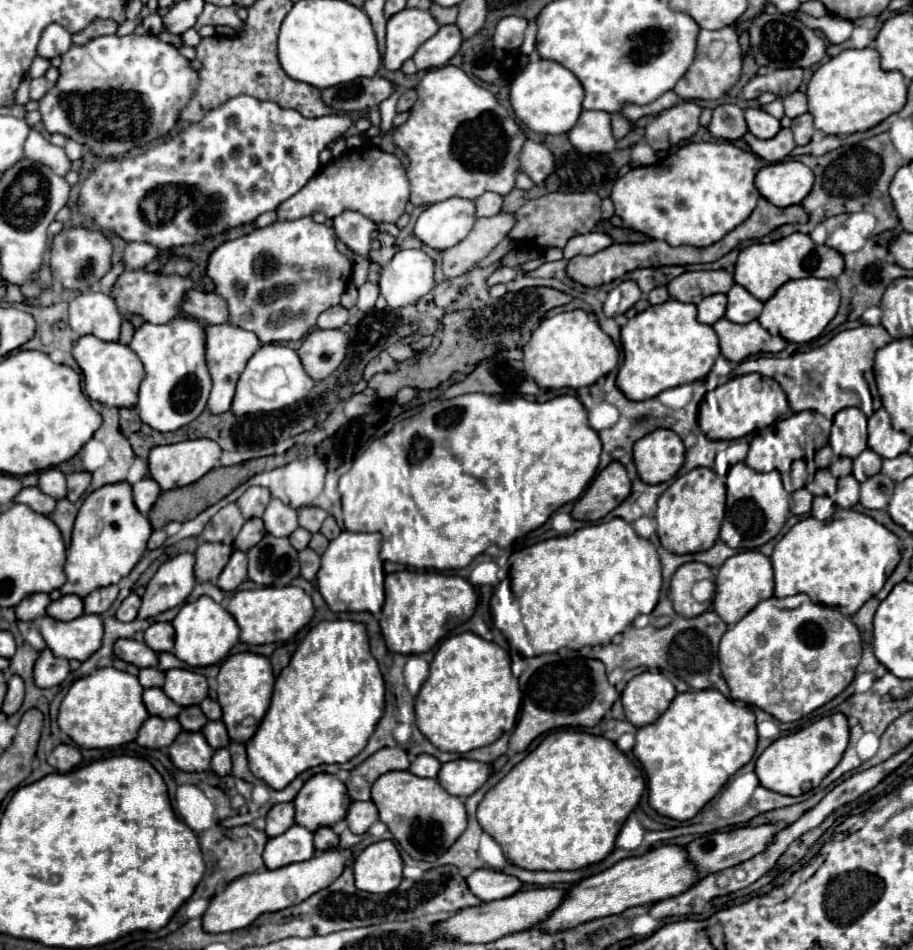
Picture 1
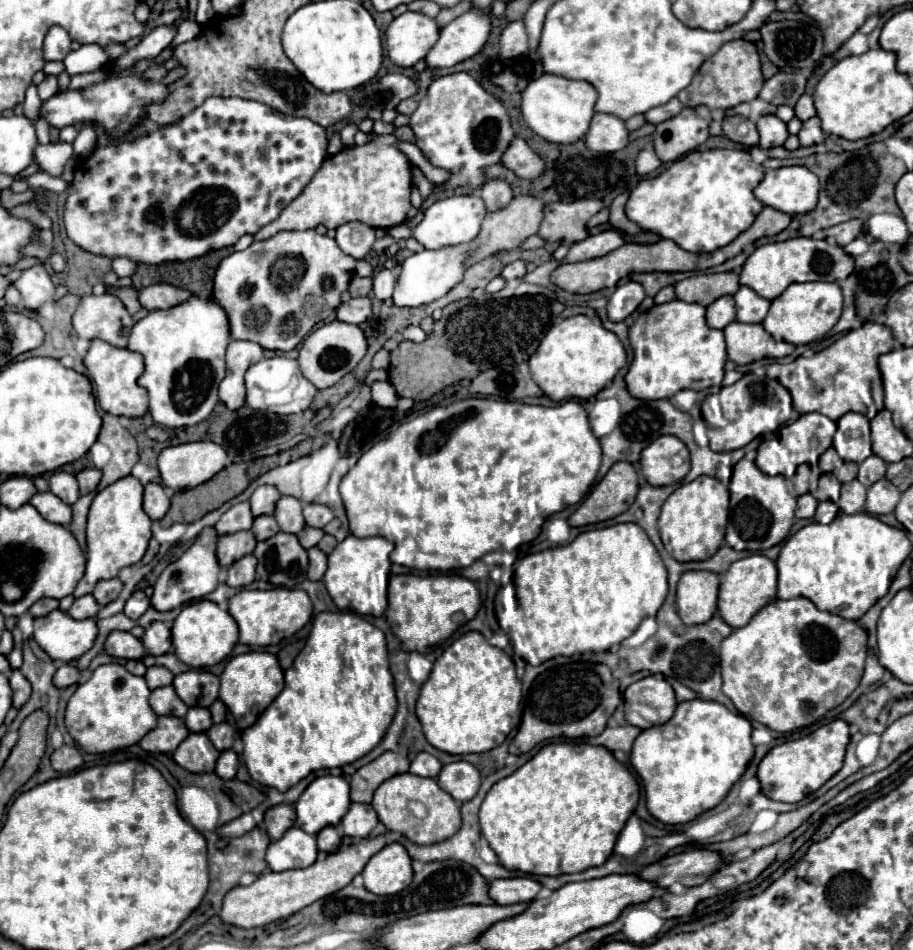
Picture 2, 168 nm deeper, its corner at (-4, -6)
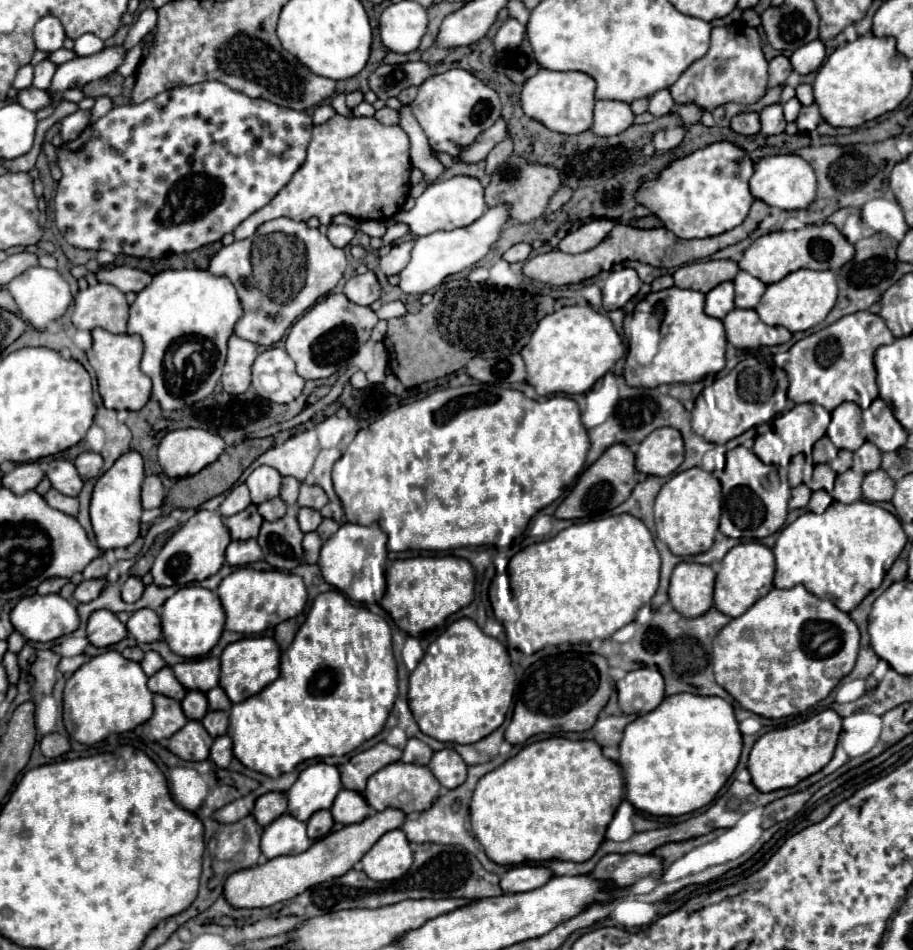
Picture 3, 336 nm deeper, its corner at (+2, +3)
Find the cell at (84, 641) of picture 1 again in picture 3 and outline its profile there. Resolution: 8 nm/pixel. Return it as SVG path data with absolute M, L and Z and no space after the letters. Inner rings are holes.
M60 594L22 598L10 614L14 628L34 642L52 642L78 630L76 606Z

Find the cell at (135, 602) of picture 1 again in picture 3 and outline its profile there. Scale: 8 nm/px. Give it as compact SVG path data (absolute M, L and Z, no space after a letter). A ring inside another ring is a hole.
M130 576L122 586L122 600L124 602L136 602L144 592L144 584L138 576Z

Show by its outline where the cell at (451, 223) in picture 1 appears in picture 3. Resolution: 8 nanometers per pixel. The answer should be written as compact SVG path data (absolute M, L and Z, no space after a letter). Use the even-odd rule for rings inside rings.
M454 176L450 180L438 180L430 184L420 198L416 198L416 206L410 212L400 212L392 218L392 222L406 222L410 226L410 232L418 236L426 236L436 230L454 230L464 228L476 222L486 210L484 202L484 188L476 178L468 176Z

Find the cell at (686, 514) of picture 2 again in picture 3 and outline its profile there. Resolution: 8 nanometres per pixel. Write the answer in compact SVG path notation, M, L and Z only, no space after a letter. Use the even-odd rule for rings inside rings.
M690 468L674 474L656 496L654 516L656 516L658 538L676 556L694 556L710 550L714 534L718 532L720 506L722 506L720 482L710 472L702 468Z

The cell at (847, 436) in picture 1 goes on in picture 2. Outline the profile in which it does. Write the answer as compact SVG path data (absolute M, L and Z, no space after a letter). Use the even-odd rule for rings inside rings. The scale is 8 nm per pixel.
M846 413L838 419L838 431L834 435L834 449L844 461L860 463L872 455L870 423L860 413Z

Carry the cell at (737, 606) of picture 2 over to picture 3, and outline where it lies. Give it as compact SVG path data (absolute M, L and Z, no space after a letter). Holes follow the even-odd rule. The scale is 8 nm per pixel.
M742 542L734 546L722 560L722 568L716 576L714 586L714 606L730 616L736 618L744 614L758 598L766 596L772 590L774 580L774 554L768 546L758 542Z

